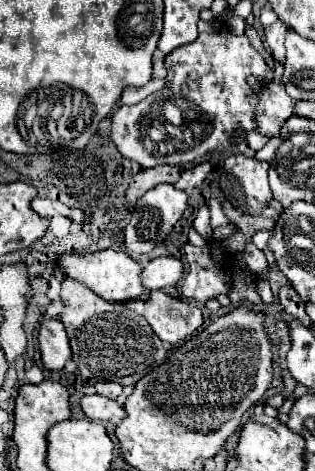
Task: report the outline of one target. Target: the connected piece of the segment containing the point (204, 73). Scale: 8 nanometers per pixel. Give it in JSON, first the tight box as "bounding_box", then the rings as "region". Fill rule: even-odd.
{"bounding_box":[111,21,274,167],"region":[[[199,21],[199,29],[199,39],[177,47],[177,51],[165,57],[166,86],[175,93],[153,95],[133,107],[121,105],[111,117],[111,141],[125,159],[141,167],[187,165],[209,151],[231,149],[239,133],[247,135],[257,131],[257,93],[247,85],[245,77],[254,75],[269,85],[274,71],[265,65],[265,59],[251,45],[247,35],[231,33],[223,21]],[[165,99],[185,99],[185,121],[181,125],[171,123],[167,117],[163,107]]]}

